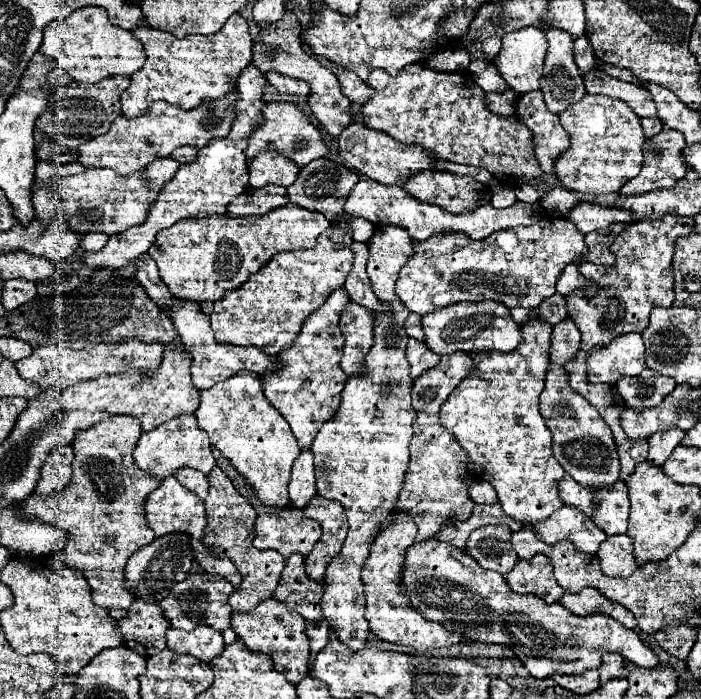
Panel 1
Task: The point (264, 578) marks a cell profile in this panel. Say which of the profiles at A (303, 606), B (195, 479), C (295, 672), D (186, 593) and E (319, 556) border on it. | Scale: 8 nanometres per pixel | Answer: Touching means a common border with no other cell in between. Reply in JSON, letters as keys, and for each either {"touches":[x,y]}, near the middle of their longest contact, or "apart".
{"A":{"touches":[279,578]},"B":{"touches":[208,487]},"C":{"touches":[254,607]},"D":{"touches":[226,601]},"E":"apart"}

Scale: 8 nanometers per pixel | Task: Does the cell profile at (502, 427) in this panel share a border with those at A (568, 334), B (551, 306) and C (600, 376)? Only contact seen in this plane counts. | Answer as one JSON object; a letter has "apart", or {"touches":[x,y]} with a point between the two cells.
{"A":{"touches":[550,345]},"B":{"touches":[544,322]},"C":"apart"}

